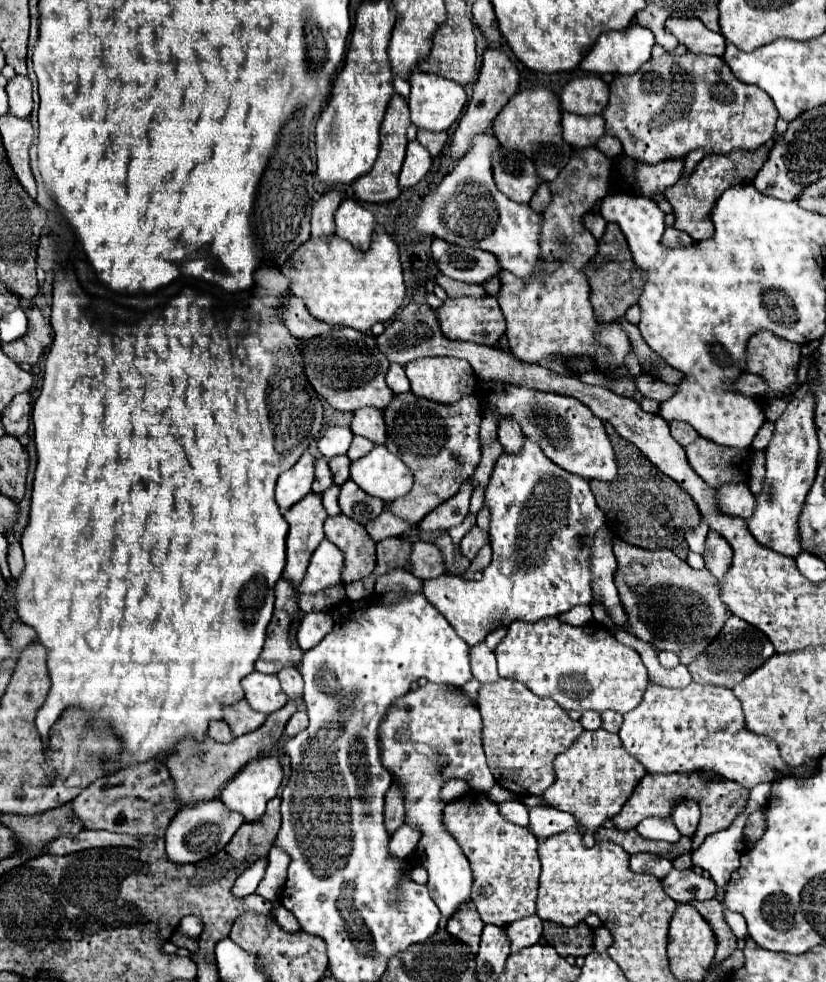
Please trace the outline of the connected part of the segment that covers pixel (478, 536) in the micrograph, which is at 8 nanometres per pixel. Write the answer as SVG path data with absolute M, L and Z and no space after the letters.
M474 525L474 527L470 529L470 533L466 533L466 537L464 537L462 543L460 543L462 555L464 555L468 561L472 561L472 559L476 557L476 553L480 551L480 547L482 547L486 541L488 541L488 535L484 535L478 525Z

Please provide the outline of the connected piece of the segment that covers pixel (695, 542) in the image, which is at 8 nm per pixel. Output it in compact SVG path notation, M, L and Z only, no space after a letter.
M700 523L694 531L690 529L690 531L686 533L686 541L688 541L688 545L690 545L690 551L694 551L694 553L698 553L698 555L704 555L704 539L706 539L706 533L708 533L708 531L710 531L708 525Z

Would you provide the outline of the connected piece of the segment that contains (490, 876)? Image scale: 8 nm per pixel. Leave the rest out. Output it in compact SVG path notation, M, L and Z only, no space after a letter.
M466 791L456 801L450 801L446 805L444 825L472 865L472 901L476 903L484 923L504 927L510 925L510 921L536 915L536 891L540 877L538 839L526 827L504 819L498 803L478 791Z

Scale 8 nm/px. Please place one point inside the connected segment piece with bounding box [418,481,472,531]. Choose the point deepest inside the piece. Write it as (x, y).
(451, 513)

